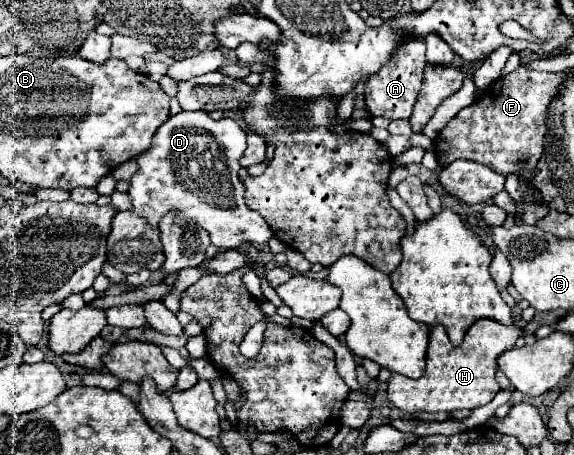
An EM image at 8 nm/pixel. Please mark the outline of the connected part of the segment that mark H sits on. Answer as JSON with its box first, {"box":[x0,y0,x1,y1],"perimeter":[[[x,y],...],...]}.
{"box":[387,319,521,413],"perimeter":[[[477,319],[465,333],[463,343],[459,347],[453,347],[443,327],[435,325],[431,327],[429,333],[425,373],[419,379],[409,379],[405,375],[391,373],[387,381],[387,397],[395,407],[403,409],[405,413],[415,413],[415,411],[451,413],[457,409],[477,409],[489,403],[497,395],[499,385],[495,381],[495,371],[497,371],[495,361],[503,351],[513,349],[519,337],[521,337],[519,329],[497,323],[495,319]]]}

